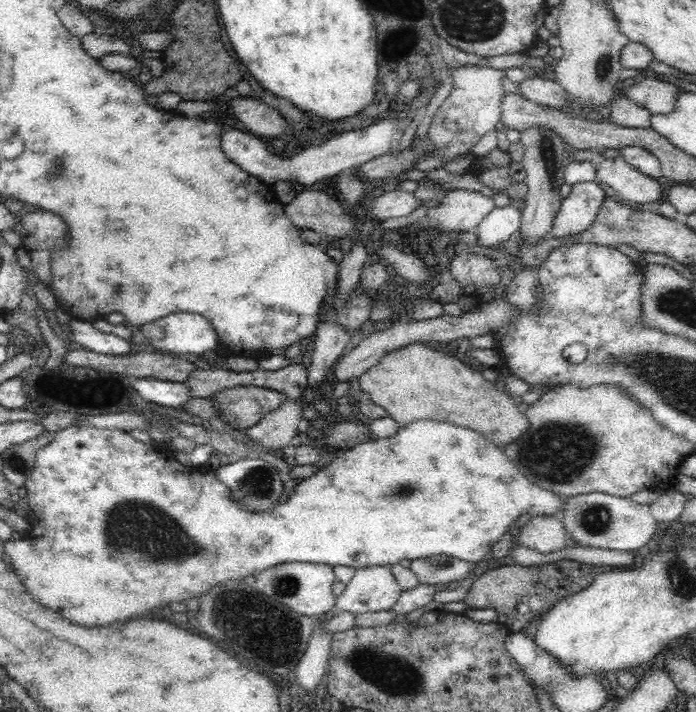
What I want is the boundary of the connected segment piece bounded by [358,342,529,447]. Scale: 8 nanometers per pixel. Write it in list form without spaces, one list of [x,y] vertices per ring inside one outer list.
[[[413,342],[393,350],[361,374],[358,382],[370,400],[384,408],[399,428],[426,419],[462,424],[462,428],[472,428],[502,447],[514,442],[529,427],[523,407],[506,390],[494,388],[495,383],[482,378],[482,373],[466,368],[458,358],[428,348],[425,343]]]

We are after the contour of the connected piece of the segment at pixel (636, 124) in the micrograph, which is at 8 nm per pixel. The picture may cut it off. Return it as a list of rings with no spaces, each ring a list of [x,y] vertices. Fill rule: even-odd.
[[[624,94],[619,99],[613,100],[606,111],[607,119],[627,128],[651,128],[649,110],[630,102]]]

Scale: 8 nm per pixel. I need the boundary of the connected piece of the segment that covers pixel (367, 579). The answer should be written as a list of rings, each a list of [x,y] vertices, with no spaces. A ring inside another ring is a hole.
[[[389,565],[358,568],[326,618],[330,620],[340,612],[360,615],[387,611],[398,603],[402,593]]]

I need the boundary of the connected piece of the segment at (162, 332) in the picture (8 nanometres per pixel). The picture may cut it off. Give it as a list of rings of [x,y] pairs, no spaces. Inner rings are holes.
[[[176,312],[143,324],[139,339],[170,355],[199,356],[216,350],[218,335],[204,315]]]

